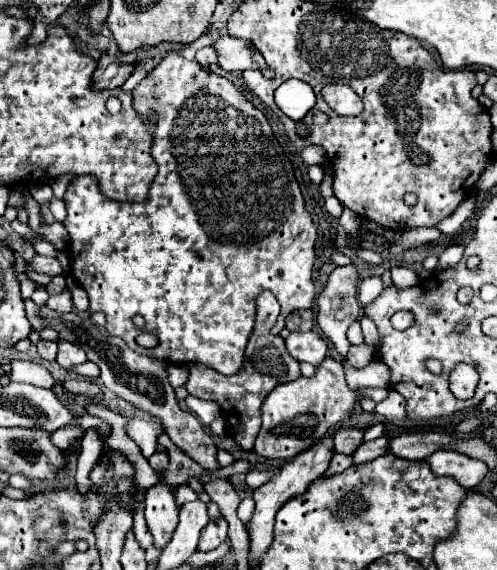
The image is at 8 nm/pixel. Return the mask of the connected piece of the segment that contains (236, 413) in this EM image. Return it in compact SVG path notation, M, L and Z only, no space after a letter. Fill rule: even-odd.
M267 291L261 293L261 297L257 297L255 331L253 331L253 337L249 339L249 345L245 351L245 363L243 363L243 369L239 373L225 377L225 375L209 369L201 363L189 365L189 381L185 383L185 389L199 399L215 401L221 407L221 417L225 419L227 435L243 451L253 449L255 437L257 437L259 427L261 427L261 405L263 405L265 397L271 393L271 389L275 389L281 383L295 381L301 375L299 363L287 353L283 337L271 335L271 331L269 331L275 325L277 315L279 315L279 303L273 297L273 293L267 293ZM235 421L239 423L239 427L235 427Z

